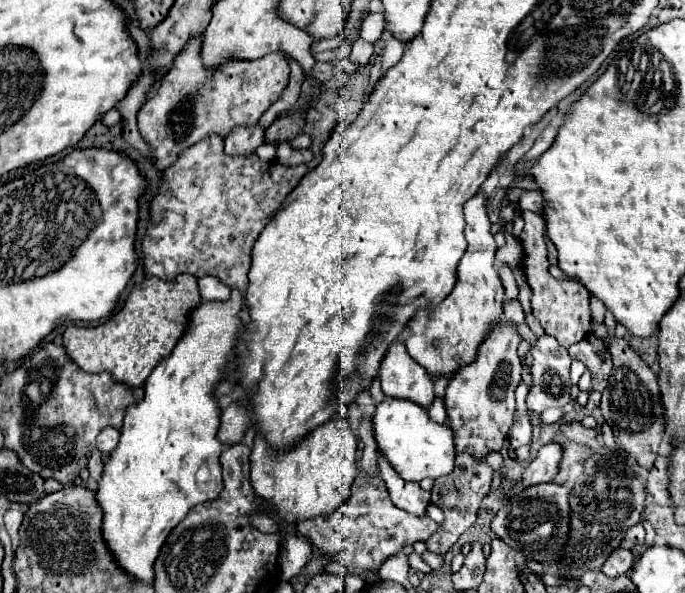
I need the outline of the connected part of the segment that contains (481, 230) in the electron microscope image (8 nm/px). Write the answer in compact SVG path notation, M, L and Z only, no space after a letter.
M480 192L464 204L463 212L466 221L464 236L468 248L458 264L458 280L454 290L446 296L446 300L434 308L432 314L418 312L414 320L410 320L410 336L404 346L408 354L426 368L432 378L452 376L456 370L476 360L478 346L486 340L496 324L500 324L502 308L504 308L504 286L494 268L496 242L491 234L491 222L486 209L486 199Z

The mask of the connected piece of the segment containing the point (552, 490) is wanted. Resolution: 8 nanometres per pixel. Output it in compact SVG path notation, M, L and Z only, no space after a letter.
M554 482L530 486L526 488L526 492L510 498L510 502L506 502L498 510L490 528L510 548L514 548L516 552L522 552L522 556L536 562L552 560L554 554L558 552L558 546L566 544L568 518L570 518L568 498L570 498L570 492L564 486L558 486Z

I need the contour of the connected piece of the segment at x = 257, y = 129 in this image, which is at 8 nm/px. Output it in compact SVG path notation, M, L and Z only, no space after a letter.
M254 124L254 128L234 128L230 136L224 138L226 154L248 154L254 152L264 142L264 128L260 124Z

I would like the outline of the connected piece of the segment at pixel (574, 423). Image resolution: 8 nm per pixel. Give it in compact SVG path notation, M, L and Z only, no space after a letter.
M570 420L570 422L564 422L560 424L560 430L566 438L574 440L574 442L580 442L580 444L588 444L592 438L596 438L596 430L592 428L584 428L578 420Z

